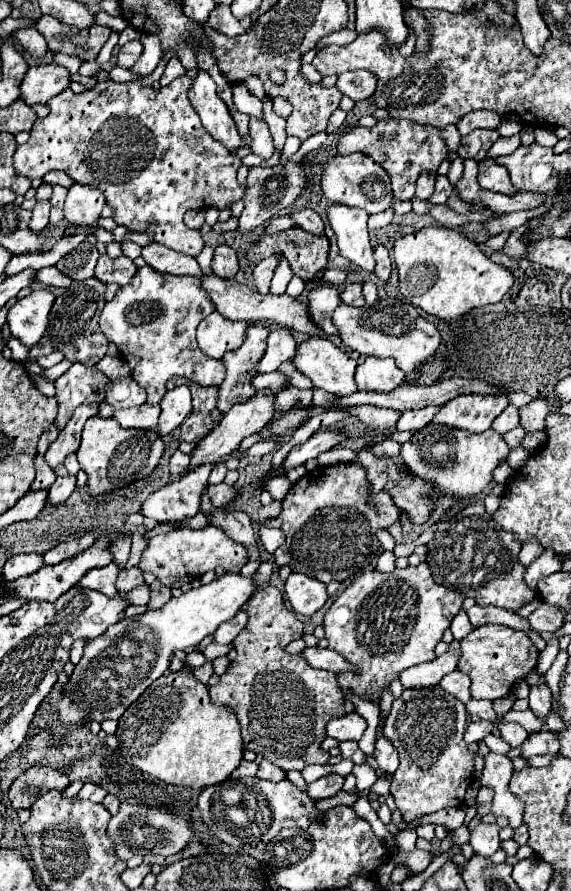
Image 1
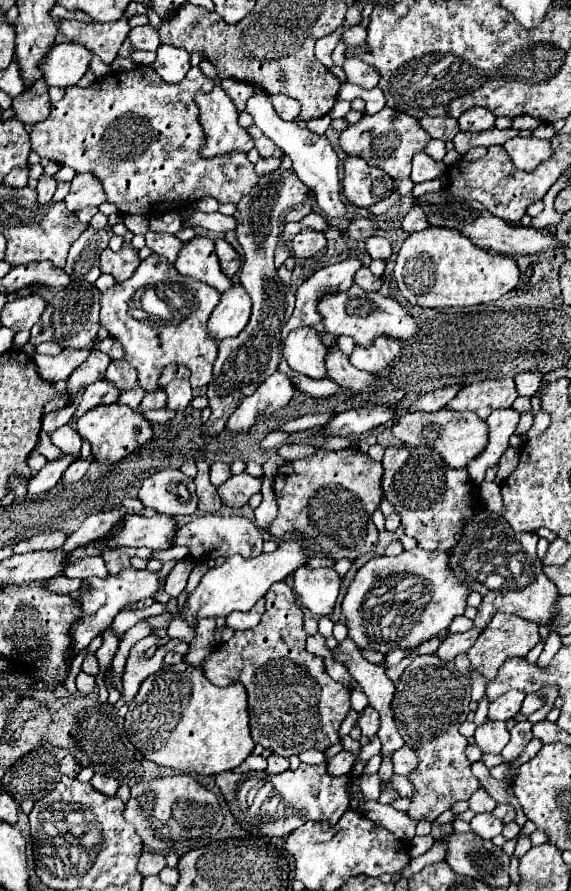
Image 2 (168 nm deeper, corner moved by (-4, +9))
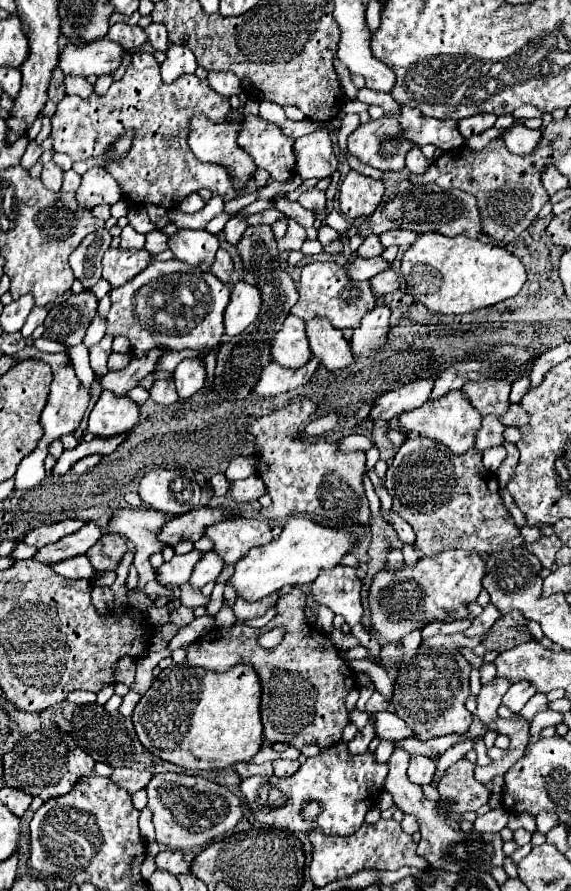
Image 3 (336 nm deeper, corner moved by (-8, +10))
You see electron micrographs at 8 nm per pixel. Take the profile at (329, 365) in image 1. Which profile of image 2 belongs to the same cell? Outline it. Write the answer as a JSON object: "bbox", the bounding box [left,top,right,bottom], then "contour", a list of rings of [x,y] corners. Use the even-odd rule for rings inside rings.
{"bbox":[281,326,327,378],"contour":[[[301,326],[287,334],[281,356],[291,370],[309,378],[325,378],[325,352],[327,344],[321,336],[313,328]]]}

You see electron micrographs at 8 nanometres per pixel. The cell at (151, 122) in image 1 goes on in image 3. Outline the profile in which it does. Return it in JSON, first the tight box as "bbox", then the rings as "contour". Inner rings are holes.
{"bbox":[49,53,257,211],"contour":[[[135,53],[125,75],[119,81],[115,81],[105,95],[93,93],[87,99],[81,99],[77,95],[65,95],[63,101],[59,103],[55,115],[51,117],[51,135],[49,137],[53,139],[53,149],[57,153],[67,153],[73,161],[85,161],[91,157],[105,155],[115,145],[115,141],[119,137],[123,137],[127,131],[133,131],[133,143],[131,143],[129,153],[123,159],[111,159],[109,173],[117,179],[117,183],[123,191],[123,197],[139,207],[143,207],[145,203],[153,203],[157,207],[171,211],[171,209],[177,209],[179,203],[187,195],[197,193],[203,187],[219,193],[223,201],[231,201],[241,195],[255,193],[257,191],[255,179],[249,179],[249,187],[245,187],[245,191],[233,191],[233,179],[229,179],[229,171],[225,171],[225,167],[221,167],[217,163],[201,163],[191,153],[191,149],[187,145],[187,135],[189,135],[189,121],[197,111],[203,111],[209,119],[219,121],[231,111],[231,105],[229,105],[229,99],[221,97],[217,91],[211,89],[207,79],[199,79],[195,73],[181,75],[181,79],[175,79],[171,85],[165,85],[159,75],[159,63],[153,59],[153,55],[151,53],[139,53],[139,55]]]}

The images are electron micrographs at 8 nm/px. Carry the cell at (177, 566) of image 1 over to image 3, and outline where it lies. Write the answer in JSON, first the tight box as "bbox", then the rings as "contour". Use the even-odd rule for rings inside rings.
{"bbox":[205,517,273,563],"contour":[[[231,517],[205,527],[205,537],[213,541],[213,551],[221,555],[225,563],[237,563],[251,547],[265,545],[273,539],[267,521],[243,517]]]}

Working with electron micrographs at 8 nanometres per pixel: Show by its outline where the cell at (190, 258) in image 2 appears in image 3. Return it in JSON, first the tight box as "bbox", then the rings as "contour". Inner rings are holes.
{"bbox":[169,229,219,271],"contour":[[[181,229],[177,235],[169,237],[169,249],[173,251],[177,261],[189,263],[191,267],[199,271],[209,271],[213,265],[215,253],[219,249],[217,235],[209,231],[193,231],[193,229]]]}

